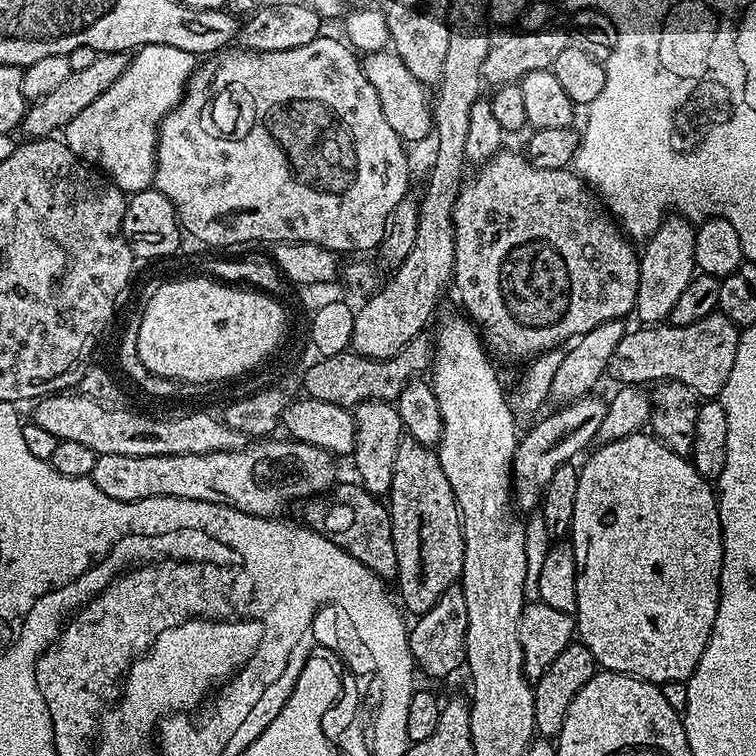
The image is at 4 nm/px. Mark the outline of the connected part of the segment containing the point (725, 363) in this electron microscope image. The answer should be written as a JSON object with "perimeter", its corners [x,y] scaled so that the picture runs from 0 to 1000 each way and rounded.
{"perimeter":[[[951,410],[913,431],[892,431],[888,426],[872,431],[841,431],[837,439],[836,435],[827,438],[823,452],[812,458],[812,468],[807,468],[803,496],[811,497],[816,503],[813,507],[820,511],[828,508],[862,511],[869,505],[896,503],[902,505],[902,511],[921,520],[922,525],[947,526],[956,516],[960,500],[966,500],[966,489],[971,489],[971,468],[976,468],[979,442],[980,435]]]}

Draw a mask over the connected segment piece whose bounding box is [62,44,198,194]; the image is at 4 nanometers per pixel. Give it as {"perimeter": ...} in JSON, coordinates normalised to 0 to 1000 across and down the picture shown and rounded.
{"perimeter":[[[193,58],[179,65],[167,93],[103,156],[98,156],[82,171],[82,184],[90,197],[118,218],[126,220],[142,233],[160,254],[173,257],[202,247],[206,231],[206,179],[212,176],[212,163],[235,140],[249,116],[249,106],[259,91],[262,77],[255,69],[235,66],[235,61]]]}

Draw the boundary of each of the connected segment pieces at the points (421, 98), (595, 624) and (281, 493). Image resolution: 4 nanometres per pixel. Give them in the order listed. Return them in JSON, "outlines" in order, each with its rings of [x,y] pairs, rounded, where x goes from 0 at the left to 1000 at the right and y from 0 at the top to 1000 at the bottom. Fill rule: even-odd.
{"outlines":[[[[517,66],[489,69],[480,75],[479,89],[484,98],[484,108],[495,114],[495,124],[500,124],[500,135],[505,135],[505,151],[511,151],[511,161],[521,171],[530,185],[541,192],[550,190],[573,179],[571,163],[573,134],[569,131],[567,118],[542,93],[537,93],[537,82],[526,77],[526,71]]],[[[840,571],[828,579],[817,579],[806,587],[794,587],[790,598],[766,620],[765,651],[761,655],[759,677],[754,702],[754,718],[762,739],[765,770],[765,802],[759,811],[759,831],[766,851],[774,852],[786,865],[790,880],[807,889],[825,889],[865,906],[881,902],[906,902],[918,892],[923,870],[934,860],[934,849],[942,837],[944,817],[952,795],[952,761],[958,742],[958,713],[952,705],[952,669],[943,642],[933,635],[917,616],[914,607],[898,603],[882,593],[866,575]]],[[[349,579],[312,598],[239,603],[131,601],[119,634],[135,653],[161,664],[239,656],[243,661],[266,661],[331,681],[365,685],[380,667],[422,657],[429,653],[423,651],[433,652],[447,635],[446,610],[439,599],[385,579],[365,581]]]]}

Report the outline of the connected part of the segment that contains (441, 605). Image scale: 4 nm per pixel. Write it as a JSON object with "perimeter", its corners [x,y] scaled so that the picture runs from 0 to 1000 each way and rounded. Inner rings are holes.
{"perimeter":[[[607,771],[594,775],[585,791],[569,802],[569,807],[554,811],[552,820],[556,821],[544,827],[540,839],[540,853],[549,882],[577,899],[601,893],[607,884],[610,888],[616,878],[616,786]]]}

